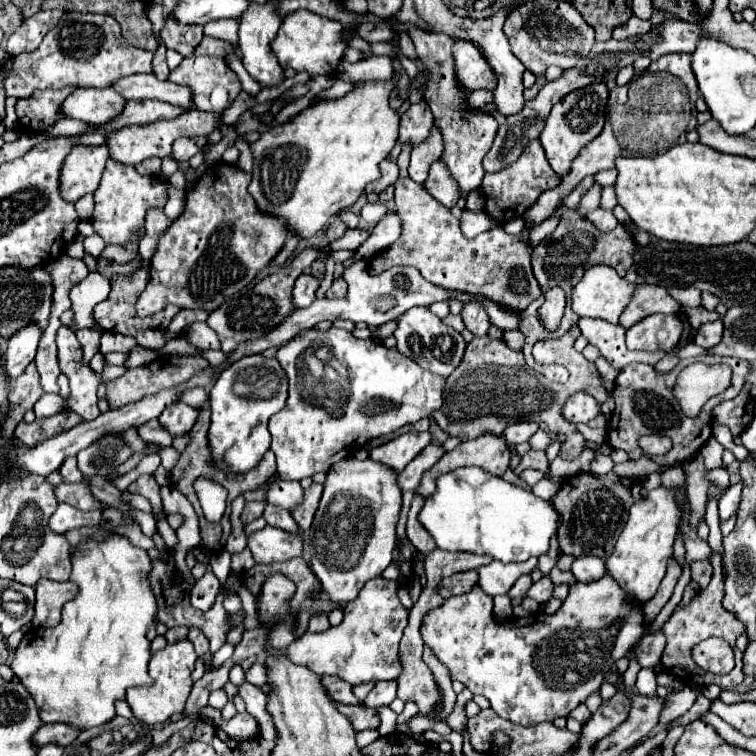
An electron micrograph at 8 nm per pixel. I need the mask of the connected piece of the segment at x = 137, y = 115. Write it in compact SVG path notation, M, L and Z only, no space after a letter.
M135 99L135 101L127 101L121 117L117 117L117 121L111 121L111 125L103 125L103 129L111 131L111 129L121 129L125 125L135 125L135 123L143 125L159 119L175 119L185 111L187 109L183 107L173 107L157 99Z

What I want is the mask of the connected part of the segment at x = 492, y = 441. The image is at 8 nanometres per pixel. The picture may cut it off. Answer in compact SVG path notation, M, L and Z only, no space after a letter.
M483 433L477 439L465 441L465 443L457 445L453 451L445 453L421 477L421 485L415 491L423 497L429 497L429 493L433 493L433 489L435 489L435 481L439 475L449 473L457 467L467 467L467 465L477 465L477 467L501 477L509 467L509 459L511 459L511 451L509 451L505 439L499 435L493 435L493 433Z

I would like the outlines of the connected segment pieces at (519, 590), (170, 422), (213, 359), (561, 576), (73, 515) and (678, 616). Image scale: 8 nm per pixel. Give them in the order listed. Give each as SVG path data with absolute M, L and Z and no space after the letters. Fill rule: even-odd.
M521 575L517 581L515 581L515 585L509 589L509 597L511 599L515 599L515 597L525 597L525 593L527 593L527 589L529 589L529 585L531 585L533 581L531 581L531 577L529 575Z
M177 403L161 413L159 423L165 431L171 433L171 437L181 437L181 435L189 433L191 427L195 425L197 413L199 413L197 409L185 405L185 403Z
M202 350L202 356L205 357L209 361L210 365L216 369L225 363L227 355L227 353L224 353L221 350Z
M553 567L553 569L549 571L549 579L551 579L555 585L559 585L559 583L573 585L573 583L575 583L575 581L573 581L573 575L571 575L569 571L561 571L561 569L557 569L557 567Z
M59 503L57 511L51 515L49 519L49 525L55 533L65 533L73 527L91 527L98 526L100 524L102 512L100 510L95 511L79 511L67 503Z
M711 551L711 567L713 567L713 575L711 575L711 581L705 589L699 589L697 595L687 603L687 605L677 605L669 617L669 621L663 625L663 635L667 639L667 645L665 645L665 651L663 651L663 667L665 671L669 671L671 675L675 677L681 677L681 681L685 685L693 685L693 687L703 687L703 685L709 685L709 683L715 683L719 685L721 689L733 689L737 685L741 685L745 681L745 673L743 673L743 653L735 647L735 641L739 635L745 635L745 625L733 617L731 613L725 613L725 609L721 609L721 593L723 593L723 571L721 571L721 555L717 551ZM707 637L721 637L725 639L733 651L735 651L735 669L727 675L709 675L707 671L703 671L693 659L691 659L691 649L707 639ZM691 677L707 677L707 679L691 679Z

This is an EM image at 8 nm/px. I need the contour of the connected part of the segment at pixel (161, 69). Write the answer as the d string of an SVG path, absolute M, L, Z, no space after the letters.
M160 41L152 62L153 73L159 80L168 79L170 73L170 69L166 63L166 52L167 47L163 41Z

